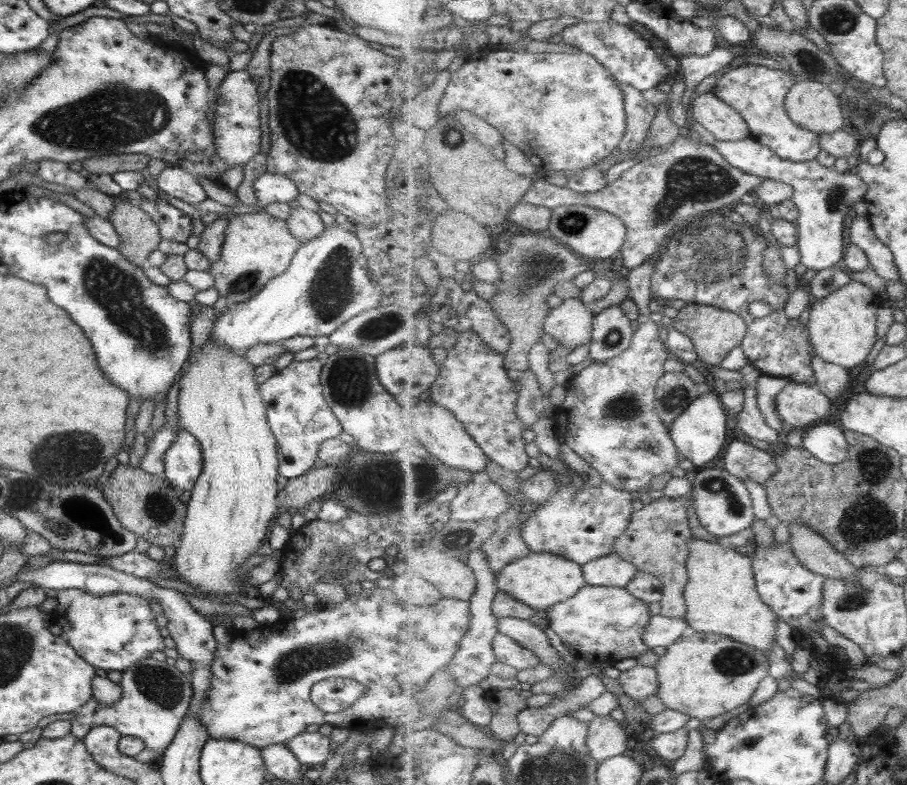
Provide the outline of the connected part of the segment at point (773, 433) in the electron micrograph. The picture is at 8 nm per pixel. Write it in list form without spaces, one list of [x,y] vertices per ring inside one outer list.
[[[745,384],[743,392],[745,393],[746,401],[743,410],[736,415],[738,428],[748,437],[765,441],[774,447],[777,440],[779,440],[779,434],[777,430],[767,424],[766,416],[758,406],[758,389],[751,388]]]

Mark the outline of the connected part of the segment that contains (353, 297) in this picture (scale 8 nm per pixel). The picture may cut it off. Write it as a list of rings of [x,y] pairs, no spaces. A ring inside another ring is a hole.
[[[334,222],[324,228],[316,238],[301,244],[291,257],[287,270],[268,280],[255,296],[237,304],[227,303],[226,311],[218,313],[214,318],[210,335],[220,347],[231,349],[238,355],[243,355],[249,347],[262,342],[279,342],[292,336],[328,336],[357,313],[385,302],[380,288],[368,272],[368,267],[369,263],[354,234]]]

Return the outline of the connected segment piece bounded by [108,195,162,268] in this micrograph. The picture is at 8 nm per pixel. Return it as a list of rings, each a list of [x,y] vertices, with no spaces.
[[[120,195],[108,222],[119,235],[120,253],[133,265],[145,268],[149,252],[162,240],[157,225],[134,202]]]

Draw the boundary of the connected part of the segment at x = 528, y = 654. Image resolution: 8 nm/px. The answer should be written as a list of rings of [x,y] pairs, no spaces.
[[[501,631],[494,638],[493,646],[499,661],[510,664],[519,671],[540,663],[539,657],[531,649],[525,648]]]

